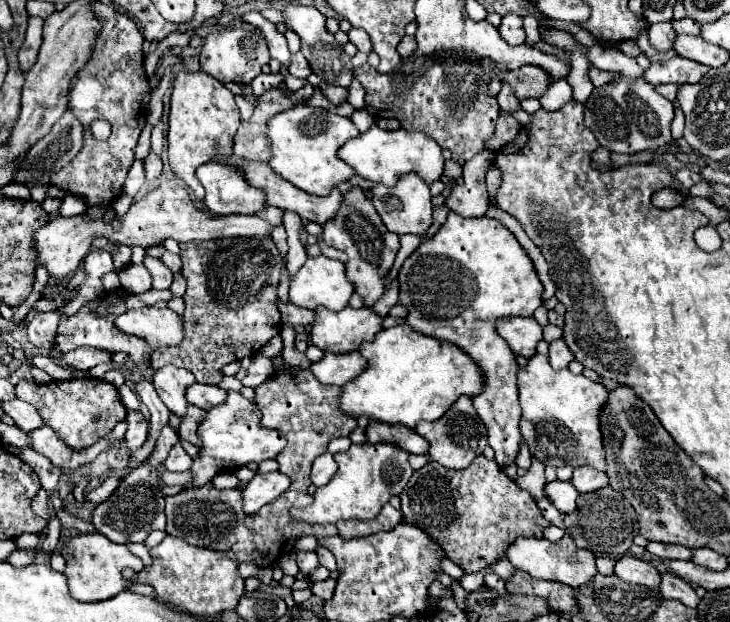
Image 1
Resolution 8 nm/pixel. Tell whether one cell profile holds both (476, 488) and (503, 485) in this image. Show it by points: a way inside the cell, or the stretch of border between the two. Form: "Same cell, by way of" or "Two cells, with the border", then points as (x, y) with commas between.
Same cell, by way of (490, 483)

